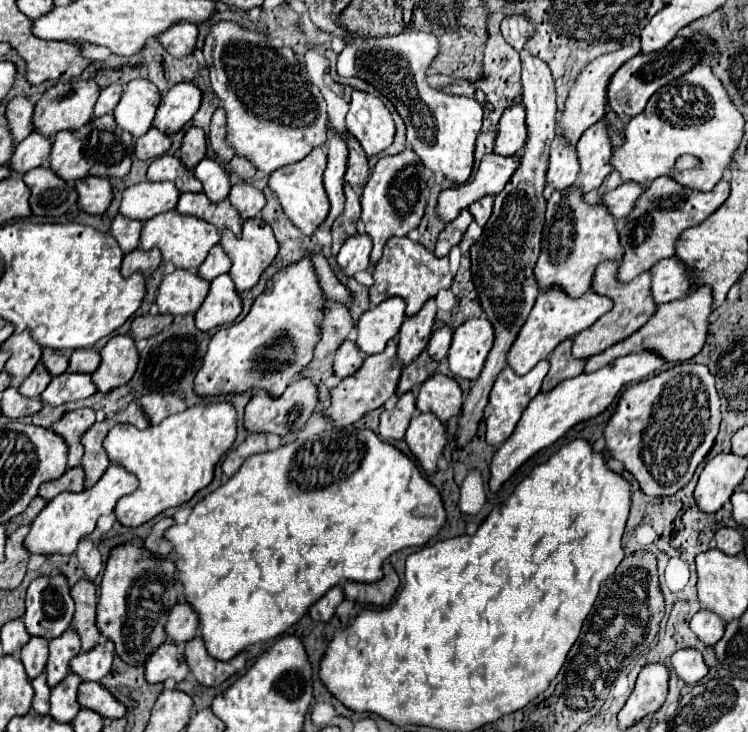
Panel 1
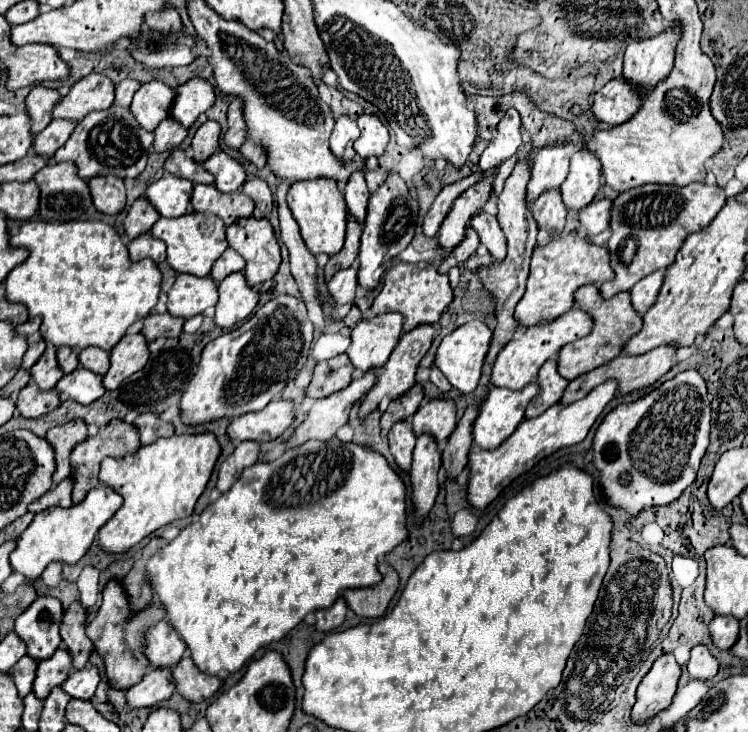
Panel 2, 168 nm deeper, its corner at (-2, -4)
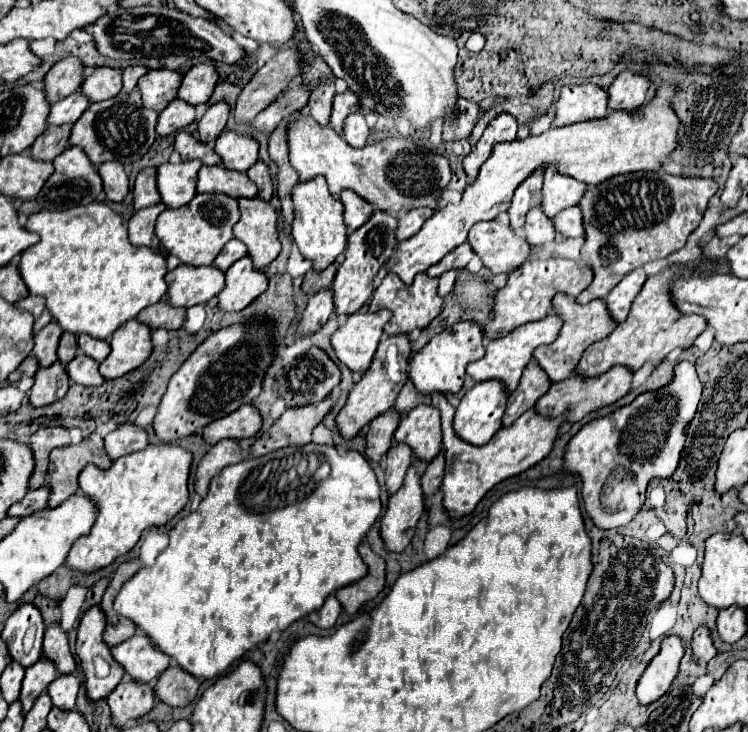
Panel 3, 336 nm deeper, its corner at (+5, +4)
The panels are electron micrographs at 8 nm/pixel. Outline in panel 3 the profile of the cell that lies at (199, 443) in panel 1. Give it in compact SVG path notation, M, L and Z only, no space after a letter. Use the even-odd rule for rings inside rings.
M148 444L142 452L132 452L116 460L108 470L102 470L94 464L88 464L80 474L80 490L88 494L98 504L98 516L88 536L80 536L66 558L68 568L80 572L94 572L98 568L108 566L118 556L126 554L140 540L142 530L150 526L162 526L170 518L174 518L188 502L188 476L192 466L192 452L182 448L180 444Z

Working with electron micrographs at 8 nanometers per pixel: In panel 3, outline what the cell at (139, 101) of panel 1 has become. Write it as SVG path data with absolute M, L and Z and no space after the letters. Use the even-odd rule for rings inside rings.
M150 70L138 82L142 104L146 108L156 108L156 112L162 112L176 98L176 90L180 88L180 84L182 76L174 70Z

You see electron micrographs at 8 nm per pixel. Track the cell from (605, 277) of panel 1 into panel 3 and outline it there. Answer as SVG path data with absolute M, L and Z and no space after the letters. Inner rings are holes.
M558 292L558 294L554 296L552 304L554 304L554 312L564 318L564 328L560 330L558 338L556 338L552 344L536 348L534 358L536 358L538 364L544 368L544 372L550 376L552 382L560 382L560 380L570 378L570 376L574 374L576 364L580 362L584 350L586 350L592 342L608 336L618 324L616 324L616 320L612 318L612 314L610 314L610 310L608 310L608 306L606 306L604 300L592 300L592 302L588 302L588 304L582 306L582 304L576 302L576 298L568 298L564 292Z

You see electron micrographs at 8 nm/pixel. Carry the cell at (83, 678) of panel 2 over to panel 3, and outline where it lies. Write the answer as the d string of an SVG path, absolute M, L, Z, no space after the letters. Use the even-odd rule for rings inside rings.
M60 674L54 682L50 682L48 694L54 706L64 710L74 710L78 688L80 688L78 674Z

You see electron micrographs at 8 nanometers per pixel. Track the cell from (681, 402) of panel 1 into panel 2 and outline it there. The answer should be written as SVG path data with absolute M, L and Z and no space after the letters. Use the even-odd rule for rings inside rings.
M697 370L681 372L675 378L663 382L659 388L651 390L647 396L611 410L595 430L593 438L593 464L601 474L599 480L607 504L621 508L631 518L635 518L645 508L665 506L677 500L677 496L695 480L701 458L709 446L709 422L711 400L705 380Z

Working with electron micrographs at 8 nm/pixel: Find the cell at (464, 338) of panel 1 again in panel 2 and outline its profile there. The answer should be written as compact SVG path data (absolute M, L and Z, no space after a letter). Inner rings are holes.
M471 320L441 340L441 344L435 352L433 364L443 372L443 376L451 382L451 386L457 388L459 392L469 394L477 388L479 376L481 376L481 366L483 366L485 354L491 344L491 336L493 336L491 330L481 320Z

